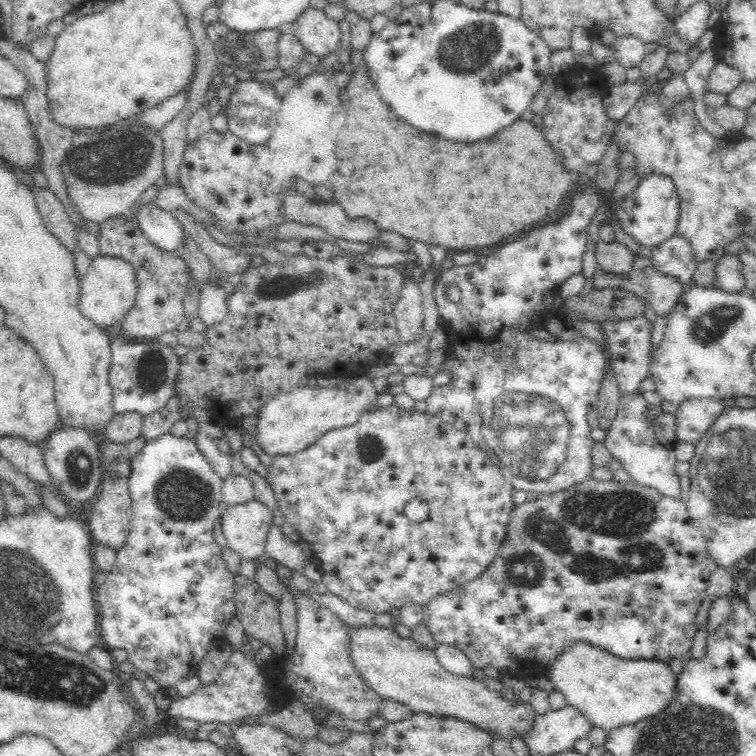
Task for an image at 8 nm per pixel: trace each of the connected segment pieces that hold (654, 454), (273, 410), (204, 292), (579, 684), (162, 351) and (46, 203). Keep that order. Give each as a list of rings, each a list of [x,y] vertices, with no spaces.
[[[641,393],[622,395],[618,404],[617,416],[611,422],[607,435],[603,440],[611,457],[615,458],[621,468],[626,470],[636,484],[658,490],[660,494],[671,498],[685,498],[680,491],[679,478],[673,471],[676,464],[675,451],[672,446],[664,446],[656,439],[652,430],[652,423],[646,423],[642,419],[642,411],[648,403]]]
[[[364,375],[350,377],[347,385],[345,389],[340,386],[330,389],[318,387],[309,381],[303,387],[271,398],[256,414],[255,444],[271,457],[296,454],[297,451],[306,450],[329,430],[352,426],[362,413],[376,408],[378,393],[373,381]]]
[[[211,281],[200,290],[198,316],[207,328],[222,322],[229,313],[227,309],[229,296],[222,291],[221,286],[222,283]]]
[[[586,642],[566,644],[565,650],[553,660],[552,666],[545,669],[544,676],[554,684],[556,691],[564,694],[566,704],[579,710],[593,727],[606,728],[609,731],[618,726],[628,726],[629,723],[652,718],[676,699],[676,675],[667,661],[618,658]]]
[[[121,335],[118,337],[110,338],[111,346],[111,364],[109,366],[110,370],[108,371],[107,378],[110,379],[110,387],[113,393],[111,394],[111,406],[114,409],[114,414],[124,414],[134,412],[140,416],[150,415],[157,410],[160,410],[173,396],[175,390],[175,385],[177,382],[177,375],[180,371],[180,358],[178,353],[176,353],[168,344],[160,343],[157,340],[147,341],[147,340],[128,340]]]
[[[36,187],[31,190],[31,193],[34,193],[43,225],[67,247],[68,251],[74,253],[79,245],[78,236],[62,203],[49,189],[44,191]]]

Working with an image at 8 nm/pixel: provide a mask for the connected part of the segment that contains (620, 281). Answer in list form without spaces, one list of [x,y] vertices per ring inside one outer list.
[[[598,267],[594,275],[594,288],[620,287],[633,292],[650,305],[656,316],[669,316],[679,302],[679,296],[686,290],[674,276],[663,274],[659,269],[636,270],[629,276],[614,273],[605,274]]]

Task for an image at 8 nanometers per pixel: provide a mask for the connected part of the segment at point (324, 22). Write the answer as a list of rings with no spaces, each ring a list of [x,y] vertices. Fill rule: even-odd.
[[[318,6],[308,7],[288,29],[306,52],[314,57],[324,58],[340,46],[339,23],[327,18]]]

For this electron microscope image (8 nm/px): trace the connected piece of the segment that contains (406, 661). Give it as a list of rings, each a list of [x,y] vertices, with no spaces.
[[[360,625],[348,628],[351,632],[351,662],[364,683],[382,699],[404,704],[414,713],[428,713],[456,717],[499,734],[505,740],[513,736],[527,736],[534,724],[535,710],[529,702],[506,703],[498,693],[484,687],[482,681],[472,677],[457,676],[443,669],[433,650],[423,647],[412,638],[401,638],[393,627]]]

